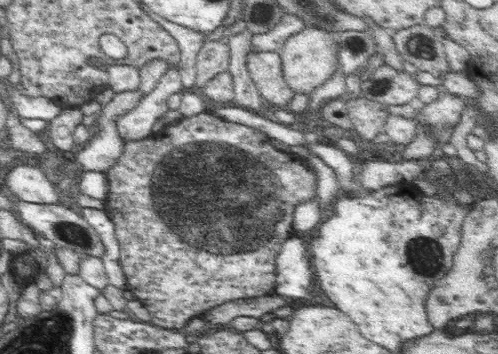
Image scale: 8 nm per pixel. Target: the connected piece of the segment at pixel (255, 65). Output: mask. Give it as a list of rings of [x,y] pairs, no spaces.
[[[251,49],[246,56],[246,65],[263,101],[266,104],[273,102],[285,108],[295,92],[287,86],[283,78],[279,53],[258,52],[258,50]]]

